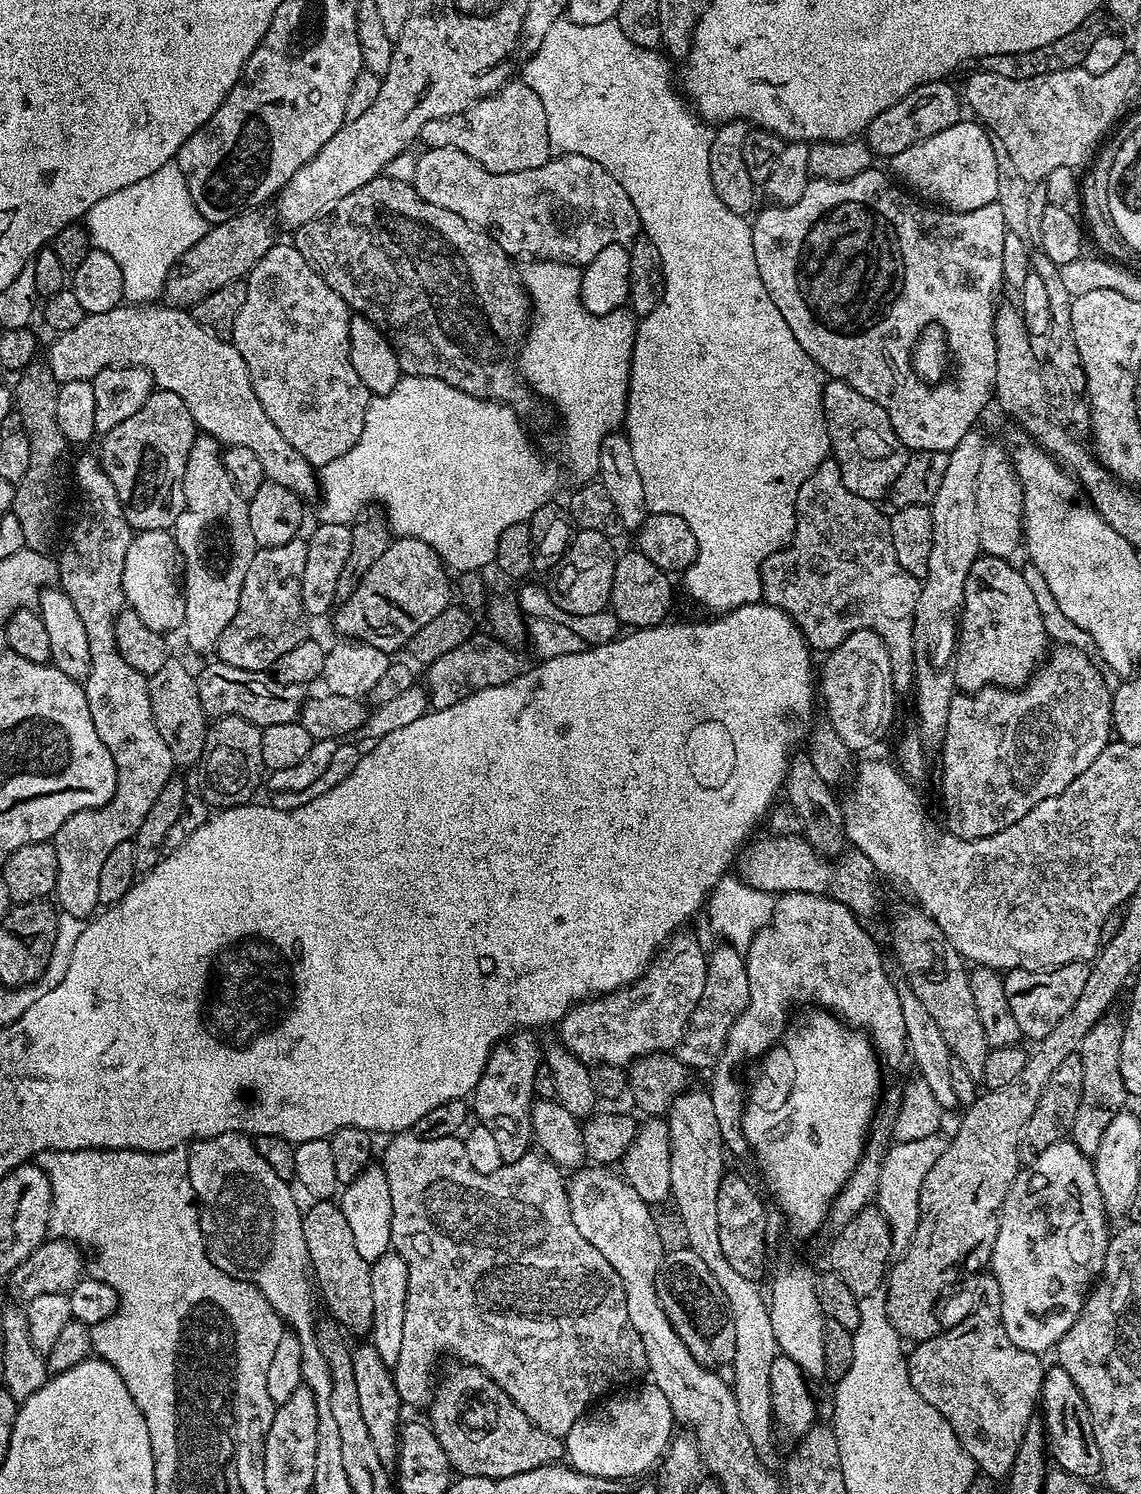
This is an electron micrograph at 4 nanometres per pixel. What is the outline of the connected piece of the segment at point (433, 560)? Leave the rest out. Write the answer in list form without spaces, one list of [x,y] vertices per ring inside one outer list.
[[[409,536],[393,539],[382,558],[366,570],[354,594],[335,609],[339,635],[378,646],[378,650],[389,654],[395,653],[395,648],[403,649],[426,622],[438,618],[453,603],[454,584],[448,576],[449,569],[429,544]]]

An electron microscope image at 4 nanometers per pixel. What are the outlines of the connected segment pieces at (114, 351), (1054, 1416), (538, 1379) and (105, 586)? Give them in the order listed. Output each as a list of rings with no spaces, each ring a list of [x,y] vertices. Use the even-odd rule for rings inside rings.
[[[154,302],[143,306],[121,306],[106,314],[85,315],[74,330],[66,330],[55,337],[56,341],[48,348],[46,367],[52,377],[60,384],[75,380],[91,380],[102,370],[114,368],[122,364],[144,368],[152,375],[153,385],[157,389],[173,392],[186,402],[190,414],[194,418],[197,429],[201,433],[213,436],[221,445],[246,446],[262,461],[262,470],[267,479],[278,482],[278,486],[286,486],[301,498],[315,497],[318,492],[318,476],[314,465],[306,462],[282,434],[278,434],[278,426],[266,418],[266,410],[262,410],[262,402],[258,402],[258,394],[254,394],[254,386],[250,382],[250,370],[246,370],[246,362],[242,362],[242,354],[238,354],[235,346],[225,337],[217,336],[208,328],[202,327],[191,311],[175,306],[158,308]]]
[[[1059,1366],[1049,1367],[1044,1373],[1044,1385],[1040,1391],[1040,1404],[1044,1425],[1048,1427],[1050,1456],[1058,1463],[1059,1471],[1069,1472],[1072,1476],[1093,1478],[1101,1475],[1102,1454],[1098,1450],[1098,1438],[1094,1438],[1092,1415],[1086,1404],[1086,1398],[1074,1386],[1074,1378],[1066,1374]]]
[[[409,1130],[395,1133],[389,1140],[392,1141],[384,1148],[382,1167],[386,1174],[386,1182],[390,1185],[392,1248],[406,1262],[406,1270],[408,1271],[408,1277],[406,1278],[406,1315],[402,1318],[402,1346],[398,1354],[398,1362],[392,1368],[392,1377],[396,1383],[398,1394],[400,1395],[401,1405],[408,1406],[408,1404],[413,1404],[414,1407],[421,1407],[420,1409],[423,1409],[425,1405],[431,1401],[434,1391],[432,1371],[436,1368],[436,1359],[438,1359],[443,1352],[449,1352],[452,1356],[461,1356],[459,1359],[463,1361],[463,1363],[473,1364],[475,1368],[481,1368],[491,1380],[498,1382],[498,1386],[502,1386],[502,1390],[506,1390],[506,1394],[510,1394],[510,1398],[513,1402],[523,1410],[526,1414],[526,1418],[530,1418],[530,1422],[534,1422],[536,1428],[546,1430],[546,1434],[554,1434],[555,1436],[563,1438],[570,1430],[570,1426],[574,1426],[576,1419],[579,1418],[583,1412],[587,1412],[589,1408],[593,1407],[597,1401],[607,1397],[609,1393],[619,1389],[621,1386],[631,1385],[633,1381],[635,1381],[632,1380],[635,1376],[641,1375],[643,1377],[645,1375],[648,1367],[648,1363],[646,1362],[646,1350],[642,1346],[642,1338],[638,1338],[638,1330],[634,1330],[634,1325],[630,1323],[630,1314],[626,1314],[626,1294],[622,1286],[622,1278],[618,1278],[614,1266],[610,1266],[610,1262],[606,1262],[606,1258],[602,1258],[602,1254],[598,1254],[598,1250],[594,1250],[594,1246],[590,1246],[590,1242],[586,1242],[586,1238],[582,1238],[582,1234],[578,1234],[578,1226],[574,1226],[574,1218],[570,1214],[570,1202],[568,1201],[565,1173],[553,1160],[548,1159],[548,1157],[543,1154],[537,1154],[535,1151],[530,1150],[525,1156],[518,1158],[518,1162],[504,1164],[498,1170],[494,1170],[494,1174],[478,1174],[478,1170],[474,1170],[474,1166],[470,1166],[470,1162],[466,1162],[466,1158],[464,1157],[464,1142],[459,1135],[454,1135],[450,1138],[422,1138],[421,1136],[415,1136],[413,1132]]]
[[[84,454],[76,462],[72,468],[74,477],[74,484],[78,488],[78,514],[76,520],[70,530],[68,541],[64,544],[64,549],[60,552],[60,560],[58,556],[58,587],[60,591],[67,594],[70,602],[74,606],[74,610],[78,610],[78,618],[82,618],[82,627],[85,628],[86,634],[90,638],[90,674],[82,681],[82,687],[88,705],[90,706],[90,718],[94,722],[94,730],[98,730],[98,738],[102,738],[102,742],[106,746],[106,750],[110,750],[110,754],[114,758],[114,766],[116,767],[116,789],[114,796],[101,808],[91,808],[90,810],[82,810],[78,814],[74,814],[70,818],[66,818],[66,822],[62,822],[62,826],[52,837],[50,843],[54,846],[54,854],[58,854],[58,882],[56,883],[56,890],[54,893],[55,903],[58,905],[59,911],[65,916],[78,916],[81,918],[88,918],[93,915],[101,907],[100,899],[98,898],[98,877],[102,866],[106,862],[110,850],[114,850],[114,846],[118,846],[122,842],[132,840],[136,835],[138,826],[142,826],[146,814],[150,810],[150,806],[154,806],[155,800],[158,798],[162,786],[166,786],[168,780],[173,779],[174,765],[172,763],[172,755],[170,754],[170,746],[166,746],[166,742],[162,738],[162,734],[158,734],[158,726],[154,722],[154,714],[150,710],[150,694],[148,693],[148,677],[144,676],[138,670],[134,670],[134,666],[130,666],[126,662],[126,658],[122,658],[122,654],[118,654],[118,646],[114,642],[114,622],[118,618],[120,612],[125,611],[126,601],[124,599],[124,591],[122,590],[122,570],[126,566],[126,550],[130,550],[130,542],[134,535],[133,529],[125,520],[124,511],[121,508],[121,503],[118,502],[117,491],[114,490],[113,483],[110,478],[106,477],[105,470],[100,465],[99,457],[97,455]]]

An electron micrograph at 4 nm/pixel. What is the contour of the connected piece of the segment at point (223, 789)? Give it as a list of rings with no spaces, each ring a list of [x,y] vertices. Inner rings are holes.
[[[222,716],[213,719],[208,725],[208,733],[204,735],[204,754],[202,769],[204,768],[204,801],[213,809],[238,808],[240,804],[249,803],[256,792],[256,787],[262,784],[266,776],[266,769],[262,762],[262,729],[252,724],[246,718],[237,716]]]

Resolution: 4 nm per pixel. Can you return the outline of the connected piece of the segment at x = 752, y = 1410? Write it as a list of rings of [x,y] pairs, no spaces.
[[[686,1090],[668,1107],[666,1119],[670,1130],[670,1186],[671,1203],[676,1203],[680,1224],[684,1227],[686,1246],[710,1269],[710,1274],[722,1286],[722,1294],[734,1322],[734,1358],[730,1365],[732,1392],[738,1402],[738,1418],[754,1442],[754,1450],[762,1466],[773,1470],[781,1467],[782,1456],[772,1445],[774,1421],[772,1395],[770,1394],[770,1366],[774,1366],[780,1347],[774,1334],[774,1326],[768,1313],[769,1301],[755,1288],[749,1277],[738,1274],[734,1266],[722,1254],[722,1242],[718,1239],[718,1186],[724,1180],[724,1156],[726,1149],[722,1130],[718,1130],[718,1118],[714,1118],[714,1102],[710,1102],[707,1090]]]

